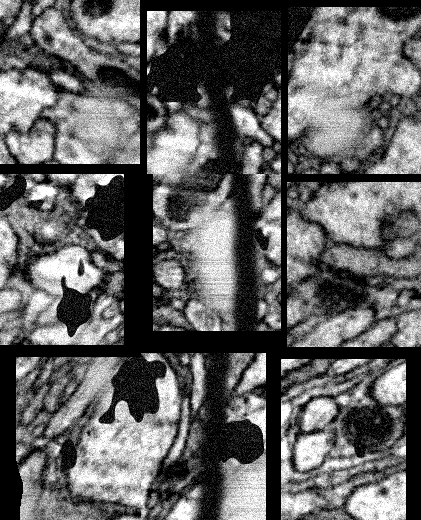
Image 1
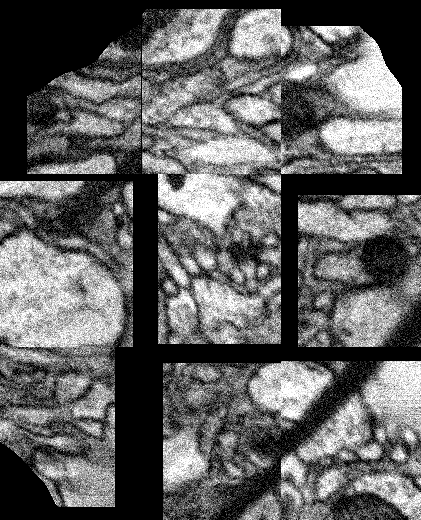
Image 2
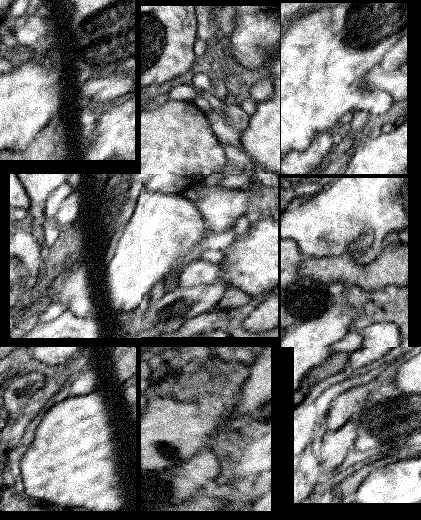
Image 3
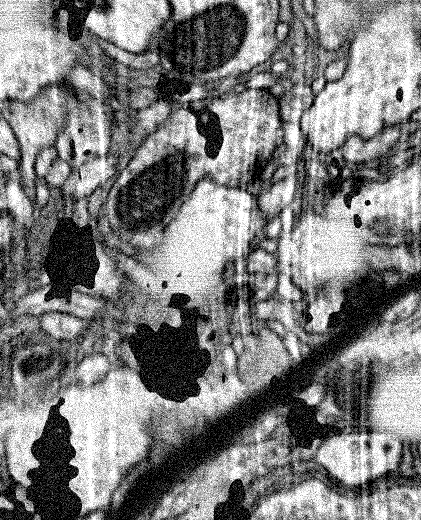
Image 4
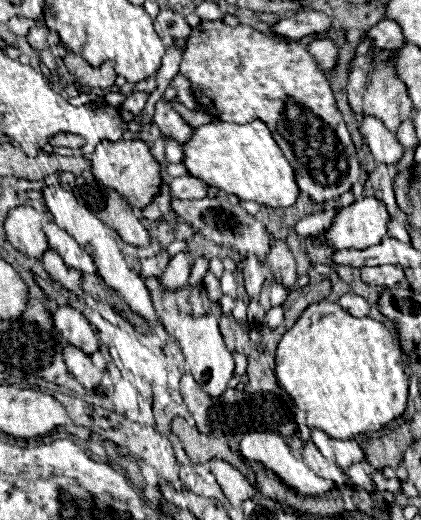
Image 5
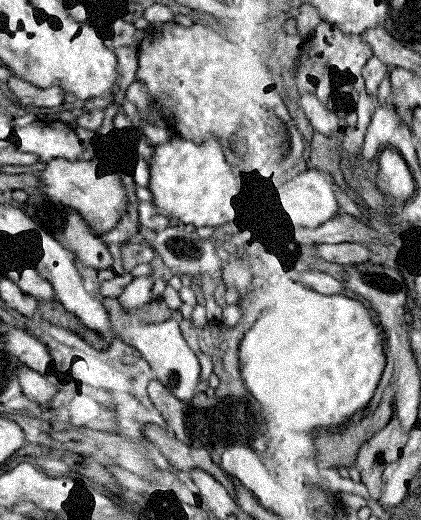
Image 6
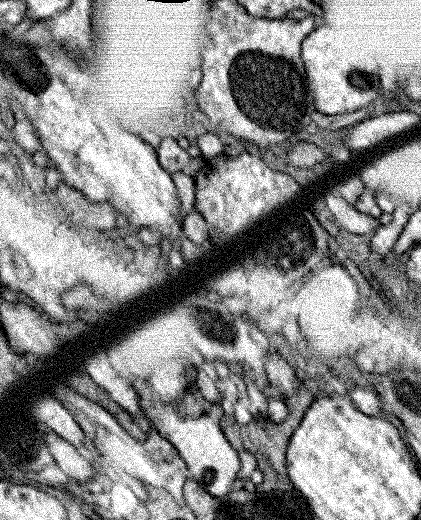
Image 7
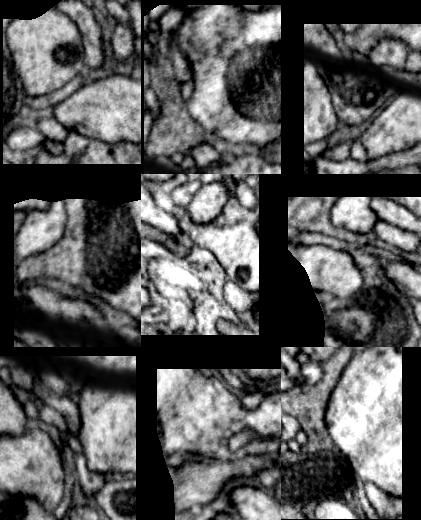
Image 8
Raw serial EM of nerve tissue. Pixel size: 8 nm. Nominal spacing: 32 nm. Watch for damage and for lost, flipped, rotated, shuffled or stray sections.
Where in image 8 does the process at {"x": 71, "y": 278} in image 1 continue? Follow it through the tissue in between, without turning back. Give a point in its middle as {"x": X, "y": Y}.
{"x": 403, "y": 125}

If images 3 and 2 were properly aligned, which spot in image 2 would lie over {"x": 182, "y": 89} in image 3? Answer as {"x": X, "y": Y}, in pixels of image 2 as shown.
{"x": 375, "y": 455}

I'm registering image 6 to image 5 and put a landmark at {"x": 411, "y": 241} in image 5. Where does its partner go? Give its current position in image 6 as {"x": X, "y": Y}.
{"x": 369, "y": 218}

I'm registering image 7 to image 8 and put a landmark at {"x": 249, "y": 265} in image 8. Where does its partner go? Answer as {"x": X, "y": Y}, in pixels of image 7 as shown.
{"x": 213, "y": 467}

